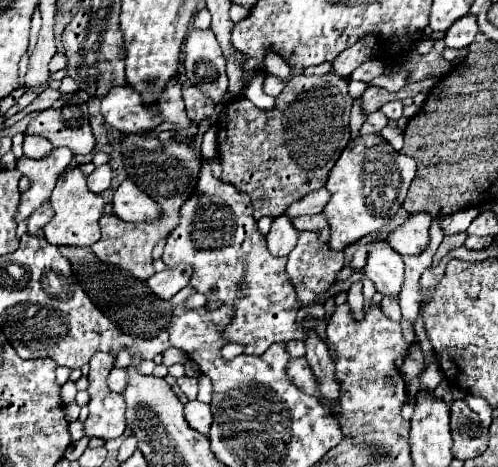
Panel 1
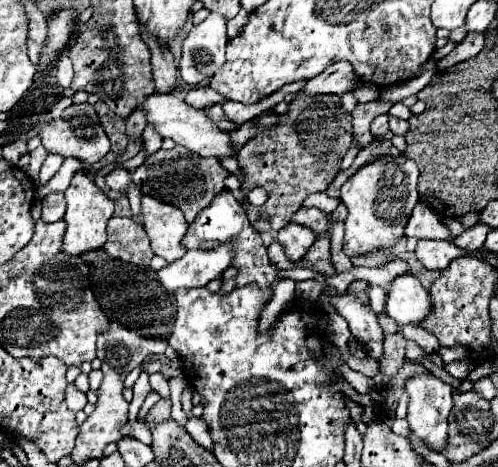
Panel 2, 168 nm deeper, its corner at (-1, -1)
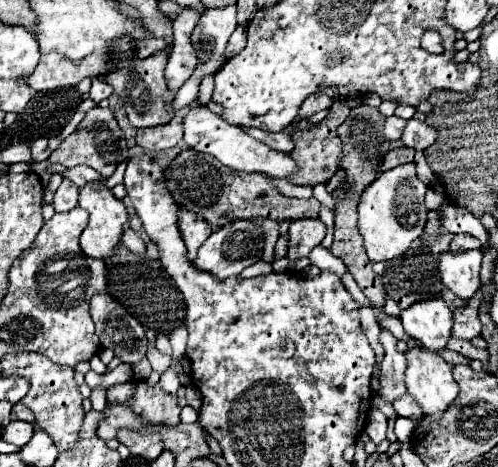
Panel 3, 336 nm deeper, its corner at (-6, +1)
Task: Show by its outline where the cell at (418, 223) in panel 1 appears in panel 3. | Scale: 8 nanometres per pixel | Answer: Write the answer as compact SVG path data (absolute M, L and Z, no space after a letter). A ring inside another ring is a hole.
M466 250L466 252L442 252L438 260L438 270L442 282L462 300L470 298L474 290L480 286L480 262L482 250Z

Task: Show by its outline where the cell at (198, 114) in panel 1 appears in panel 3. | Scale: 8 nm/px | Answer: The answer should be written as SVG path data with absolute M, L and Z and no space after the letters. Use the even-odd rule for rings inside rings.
M242 126L242 130L244 130L246 134L250 134L252 138L260 140L262 144L274 148L274 150L280 150L280 152L288 152L288 150L292 150L290 134L284 134L284 132L272 134L272 132L264 132L264 130L260 130L260 128L248 128L248 126Z

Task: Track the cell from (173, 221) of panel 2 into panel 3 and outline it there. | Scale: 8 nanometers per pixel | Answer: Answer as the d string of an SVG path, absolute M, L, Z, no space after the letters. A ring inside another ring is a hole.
M184 208L178 210L178 230L186 244L186 260L194 260L198 246L202 246L202 242L206 242L206 238L212 234L212 228L198 218L198 214Z

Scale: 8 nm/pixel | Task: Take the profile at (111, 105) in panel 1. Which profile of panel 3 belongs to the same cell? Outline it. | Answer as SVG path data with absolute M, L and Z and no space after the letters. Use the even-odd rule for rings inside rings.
M206 106L190 108L190 112L182 118L182 128L184 128L184 142L192 150L212 154L214 158L218 158L224 166L228 166L232 170L260 172L260 174L270 174L270 176L278 176L278 178L286 178L296 170L296 164L292 162L292 158L288 158L288 154L272 150L266 144L250 138L238 126L228 124L222 116L210 112Z

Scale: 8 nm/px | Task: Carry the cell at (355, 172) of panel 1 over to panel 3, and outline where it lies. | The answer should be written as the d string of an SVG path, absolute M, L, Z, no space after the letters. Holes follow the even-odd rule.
M414 162L386 170L370 186L366 186L358 204L358 230L364 240L366 254L372 262L392 260L404 254L422 234L426 224L424 194L426 186L418 180Z

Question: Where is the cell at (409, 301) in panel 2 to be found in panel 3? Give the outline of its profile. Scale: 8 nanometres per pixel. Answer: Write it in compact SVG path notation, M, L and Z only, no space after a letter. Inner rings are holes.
M440 296L414 302L402 310L400 320L406 334L420 340L430 350L442 350L450 338L452 310Z

